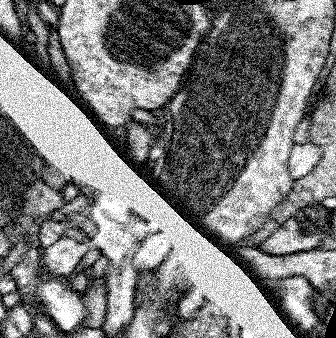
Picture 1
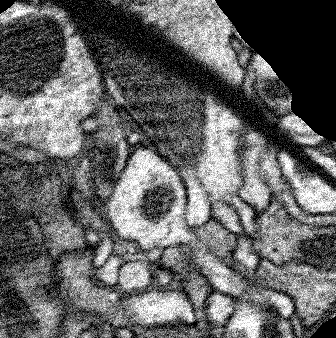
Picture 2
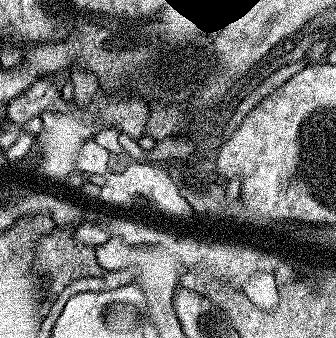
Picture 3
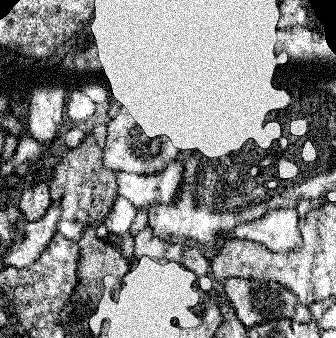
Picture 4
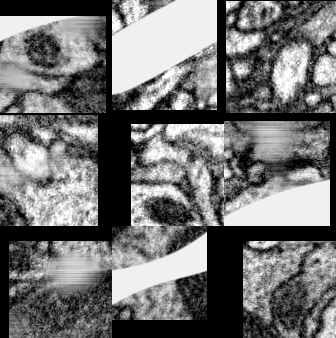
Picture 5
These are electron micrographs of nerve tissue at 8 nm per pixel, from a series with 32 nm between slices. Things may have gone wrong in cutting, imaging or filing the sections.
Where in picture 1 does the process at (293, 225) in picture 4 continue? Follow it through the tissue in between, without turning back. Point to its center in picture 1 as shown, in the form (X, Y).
(304, 159)

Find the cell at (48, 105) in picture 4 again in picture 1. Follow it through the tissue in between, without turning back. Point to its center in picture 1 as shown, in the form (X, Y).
(67, 309)

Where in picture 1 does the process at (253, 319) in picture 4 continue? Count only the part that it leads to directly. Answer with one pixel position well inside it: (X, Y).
(302, 233)

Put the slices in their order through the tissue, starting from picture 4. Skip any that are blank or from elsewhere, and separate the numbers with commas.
4, 5, 2, 3, 1

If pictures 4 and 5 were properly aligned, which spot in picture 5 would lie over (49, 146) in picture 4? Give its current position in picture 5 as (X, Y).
(288, 99)

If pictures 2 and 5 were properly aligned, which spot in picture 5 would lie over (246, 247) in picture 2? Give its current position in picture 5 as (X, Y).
(192, 105)

